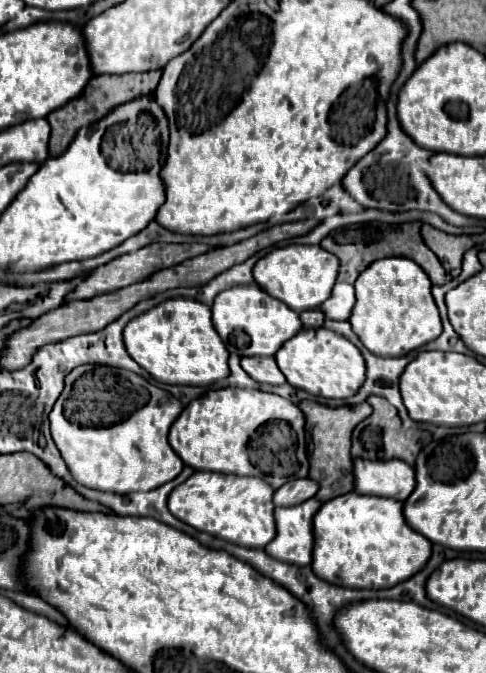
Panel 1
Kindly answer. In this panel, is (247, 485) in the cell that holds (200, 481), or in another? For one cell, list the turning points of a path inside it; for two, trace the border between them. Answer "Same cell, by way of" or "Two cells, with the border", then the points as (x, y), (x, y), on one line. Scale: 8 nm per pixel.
Same cell, by way of (221, 498), (246, 484)

